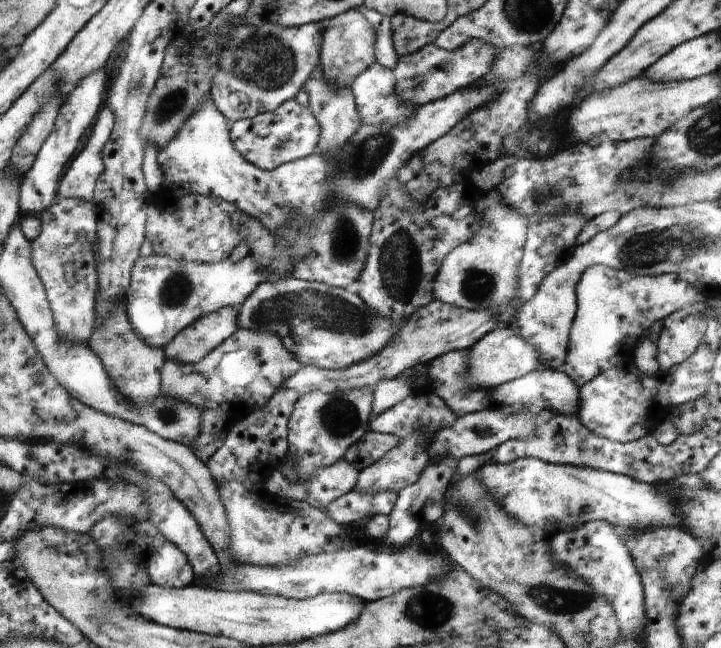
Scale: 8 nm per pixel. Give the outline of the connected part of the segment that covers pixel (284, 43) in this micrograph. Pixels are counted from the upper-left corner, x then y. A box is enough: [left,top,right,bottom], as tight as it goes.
[212,23,324,124]

